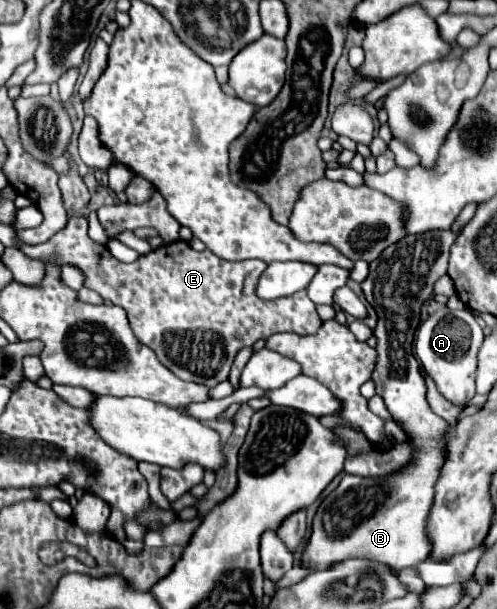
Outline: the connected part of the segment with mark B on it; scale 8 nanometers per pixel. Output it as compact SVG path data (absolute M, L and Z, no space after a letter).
M431 230L423 234L409 234L401 242L389 246L377 260L369 264L369 276L361 282L363 294L367 302L375 308L379 322L375 328L377 336L377 366L373 372L373 382L377 386L377 394L385 400L389 412L393 418L403 424L405 432L409 434L411 442L417 448L413 464L409 464L405 470L399 470L397 474L389 478L361 478L361 476L349 476L345 474L341 484L327 496L317 508L317 514L313 518L311 526L311 536L305 544L303 556L301 556L301 566L311 572L327 570L337 562L349 560L349 558L361 558L361 560L373 560L373 562L383 562L393 570L393 574L399 574L399 570L409 568L417 562L423 562L429 556L429 538L425 534L425 520L427 512L433 500L433 486L441 468L441 462L445 460L445 454L441 452L443 448L443 432L449 428L449 424L433 414L425 400L425 380L419 374L419 362L413 356L413 336L419 326L419 314L423 302L433 296L433 284L447 274L447 260L449 260L449 248L455 242L455 234L451 230Z

